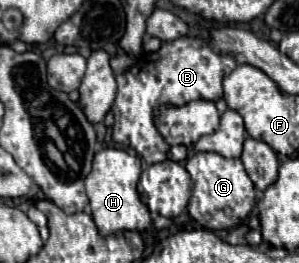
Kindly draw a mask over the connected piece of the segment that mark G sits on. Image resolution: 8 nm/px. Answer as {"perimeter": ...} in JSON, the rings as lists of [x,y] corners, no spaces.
{"perimeter":[[[196,152],[186,160],[186,170],[194,182],[188,212],[198,224],[206,230],[232,230],[246,222],[250,210],[254,208],[256,190],[238,158],[228,160],[216,152]]]}

